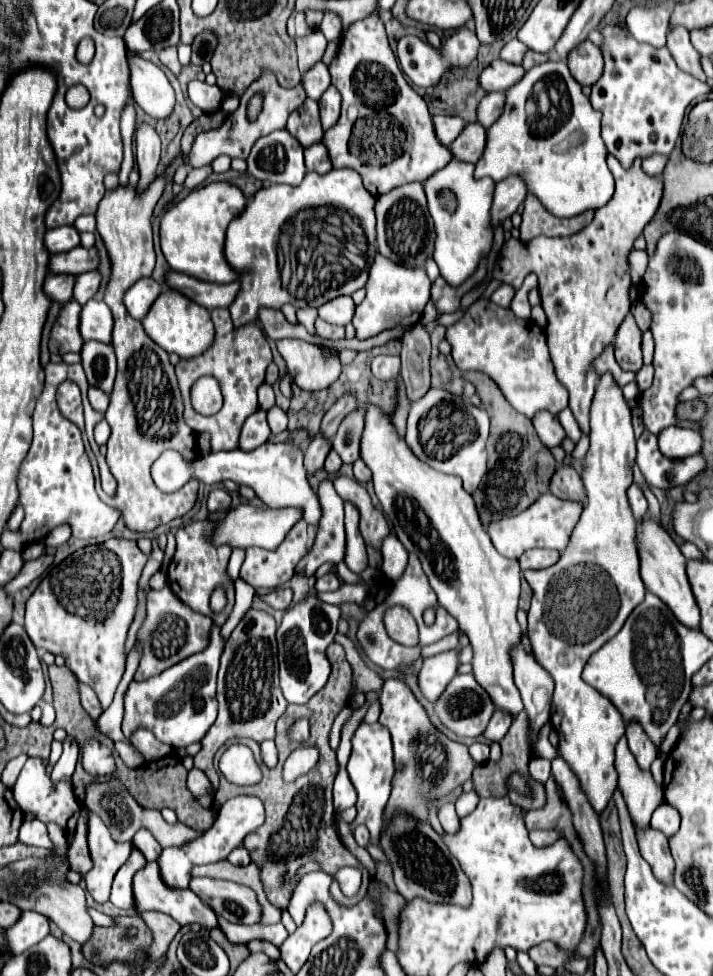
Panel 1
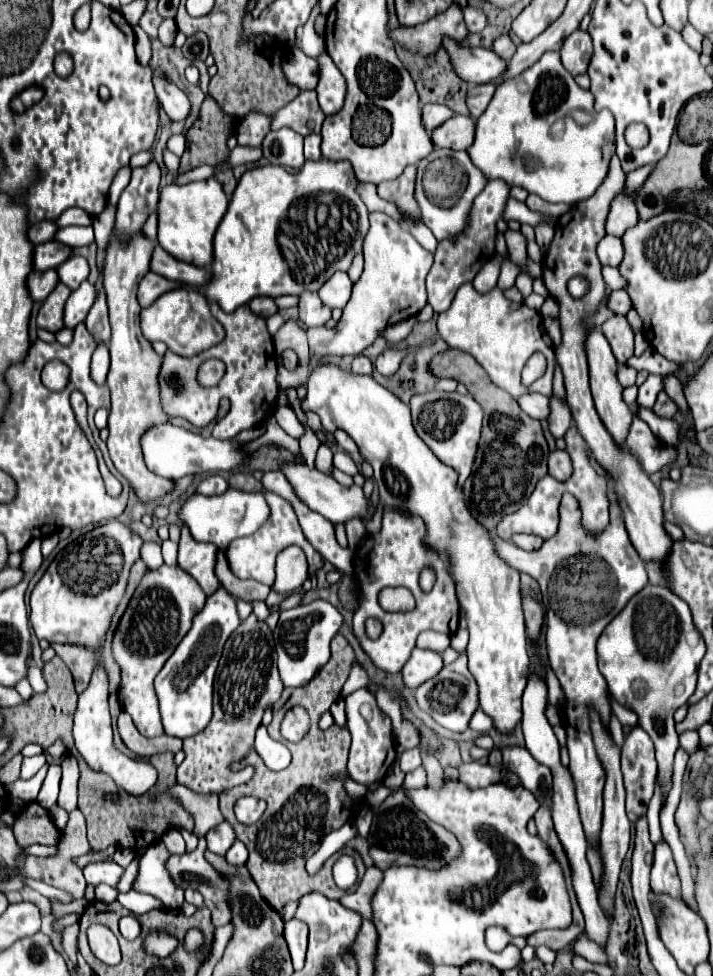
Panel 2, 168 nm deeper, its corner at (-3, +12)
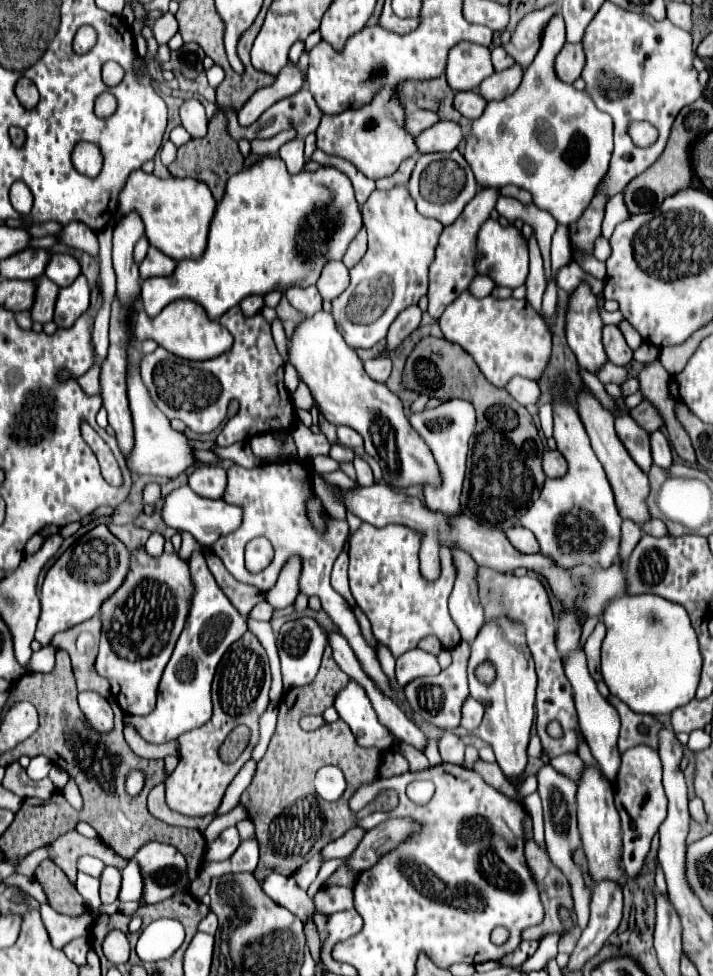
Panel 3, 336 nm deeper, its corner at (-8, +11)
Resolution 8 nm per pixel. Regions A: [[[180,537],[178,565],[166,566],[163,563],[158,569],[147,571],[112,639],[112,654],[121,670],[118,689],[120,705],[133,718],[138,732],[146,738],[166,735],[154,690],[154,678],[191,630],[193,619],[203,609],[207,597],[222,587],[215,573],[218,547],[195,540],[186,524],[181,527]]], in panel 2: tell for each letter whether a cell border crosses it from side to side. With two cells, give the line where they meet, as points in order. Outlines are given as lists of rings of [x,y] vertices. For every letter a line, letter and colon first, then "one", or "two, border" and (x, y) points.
A: two, border (177, 565), (194, 580), (208, 596)

